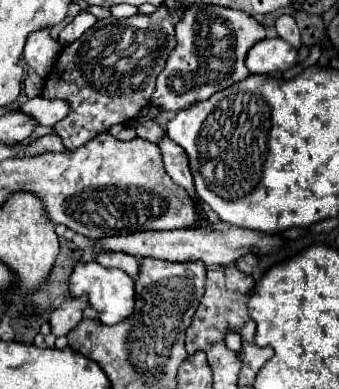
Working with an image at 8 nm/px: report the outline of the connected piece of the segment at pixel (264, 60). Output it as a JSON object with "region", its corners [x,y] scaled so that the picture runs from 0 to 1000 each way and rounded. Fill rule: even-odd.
{"region":[[[826,95],[773,100],[732,131],[726,147],[726,172],[737,177],[737,188],[773,193],[844,183],[873,162],[879,162],[879,126]]]}

